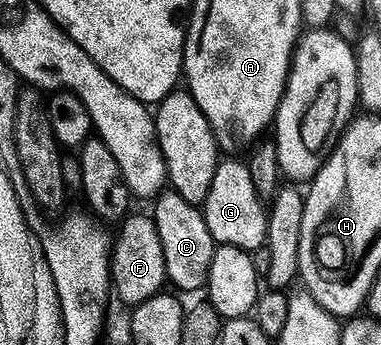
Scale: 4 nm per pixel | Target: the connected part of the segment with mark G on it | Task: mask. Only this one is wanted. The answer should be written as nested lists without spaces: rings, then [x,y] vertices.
[[[225,158],[218,163],[201,211],[216,245],[239,247],[241,250],[252,252],[264,245],[268,215],[253,186],[246,163],[237,160],[239,159]]]

